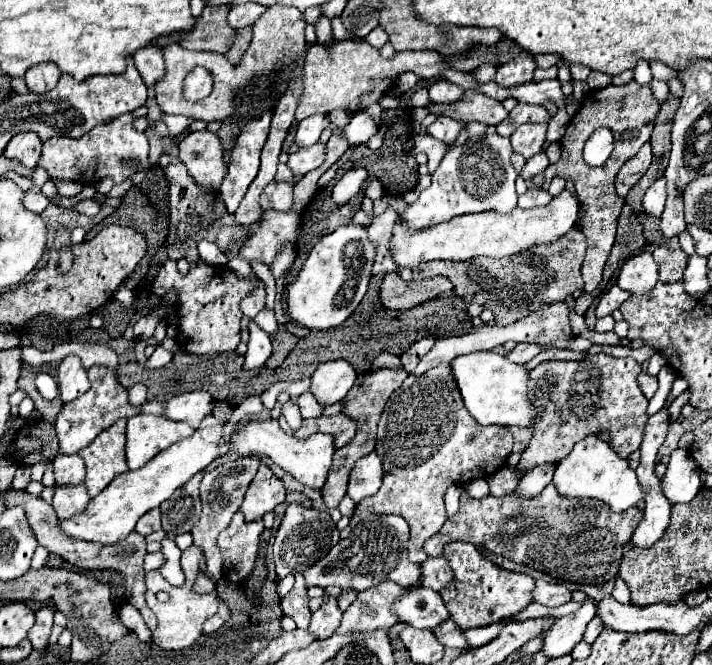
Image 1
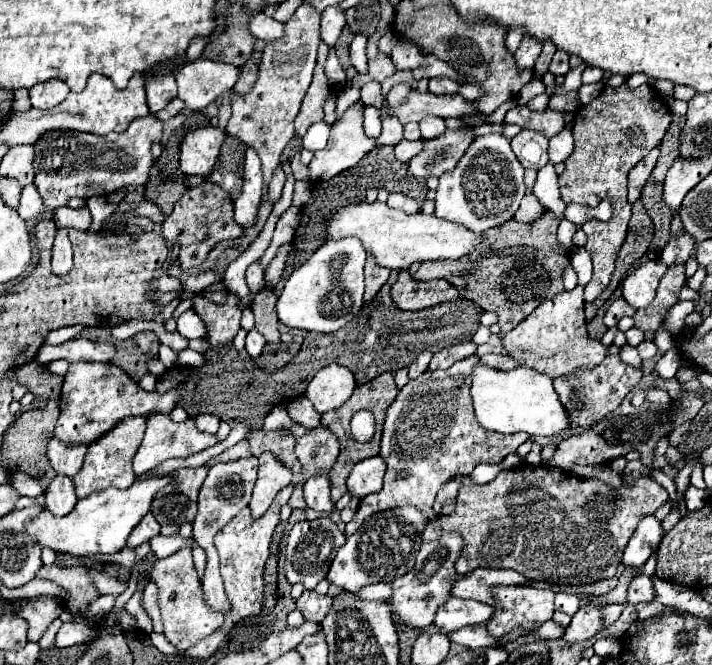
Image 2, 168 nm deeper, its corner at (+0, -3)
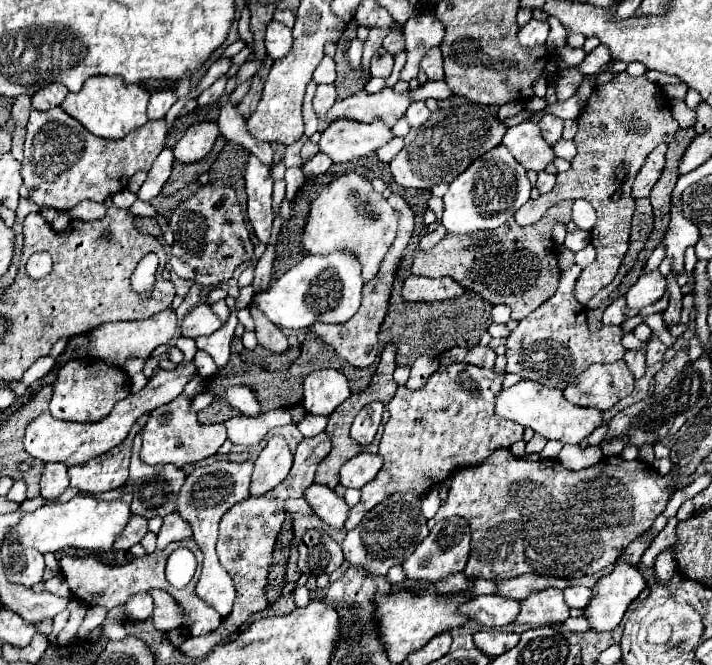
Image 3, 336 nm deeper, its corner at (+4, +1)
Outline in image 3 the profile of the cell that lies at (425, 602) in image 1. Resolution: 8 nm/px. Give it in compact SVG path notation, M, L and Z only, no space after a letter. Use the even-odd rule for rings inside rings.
M475 596L459 610L487 628L503 628L517 618L519 606L519 600L507 600L499 596Z

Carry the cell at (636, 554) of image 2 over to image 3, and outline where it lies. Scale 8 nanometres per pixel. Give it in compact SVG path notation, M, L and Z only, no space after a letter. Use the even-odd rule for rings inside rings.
M625 562L615 564L615 570L593 586L593 600L583 610L591 622L591 628L597 632L617 628L625 610L645 586L647 582L635 566Z

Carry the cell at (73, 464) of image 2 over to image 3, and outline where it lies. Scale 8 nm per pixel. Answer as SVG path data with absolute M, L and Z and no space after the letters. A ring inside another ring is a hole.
M185 362L179 364L179 368L175 370L159 370L149 382L147 386L137 392L131 394L127 400L121 400L115 404L113 412L101 420L101 422L91 422L91 424L75 424L75 422L65 422L65 420L57 420L53 418L49 412L43 412L39 418L31 420L27 430L25 430L25 438L23 438L23 446L27 450L27 454L31 454L33 458L39 458L43 462L65 462L67 466L75 466L75 464L83 464L115 446L119 446L123 442L123 438L127 438L131 426L137 422L137 418L145 412L151 412L167 402L171 402L173 398L177 398L183 392L183 386L187 382L191 382L191 378L197 376L197 368L195 362Z

